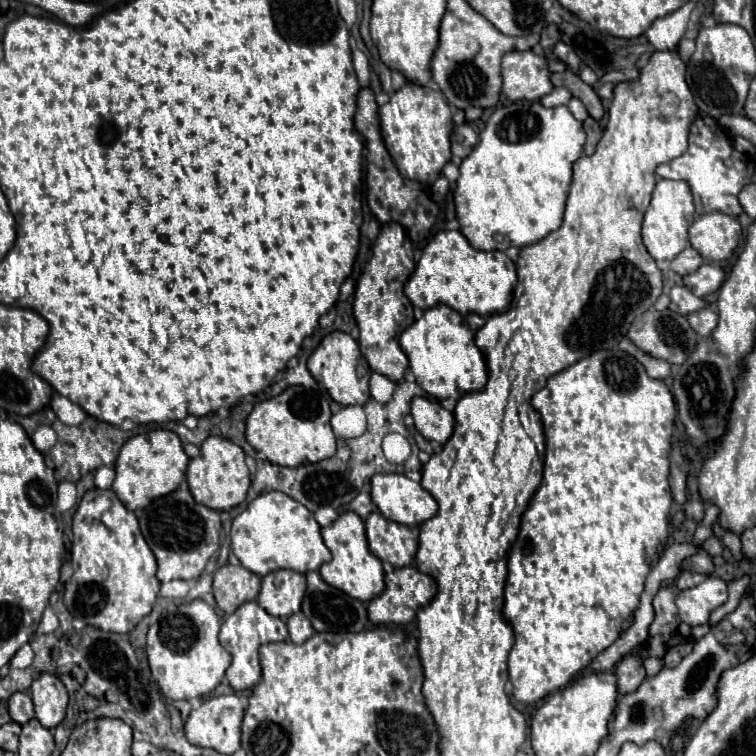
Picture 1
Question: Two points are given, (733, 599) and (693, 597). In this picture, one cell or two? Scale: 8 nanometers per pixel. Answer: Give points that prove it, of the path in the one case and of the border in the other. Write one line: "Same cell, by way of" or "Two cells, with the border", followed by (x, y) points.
Two cells, with the border (709, 623), (711, 613), (714, 610), (716, 610), (716, 608), (722, 606), (722, 604), (725, 604), (726, 600), (728, 599), (727, 582)

